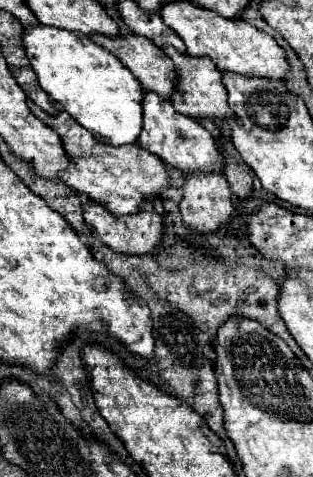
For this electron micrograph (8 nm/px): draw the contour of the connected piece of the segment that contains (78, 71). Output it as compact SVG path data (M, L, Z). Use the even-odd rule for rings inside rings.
M31 25L23 27L23 47L29 57L29 63L33 71L37 73L39 85L43 91L57 103L63 105L63 109L87 131L91 131L99 141L107 145L131 145L137 143L139 131L141 131L141 119L143 119L143 87L141 83L129 73L129 69L107 49L101 45L95 45L87 35L81 35L77 31L67 31L59 27L49 25Z

